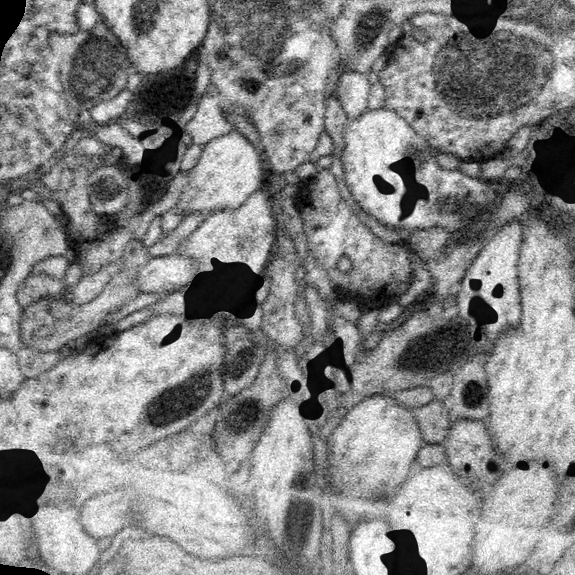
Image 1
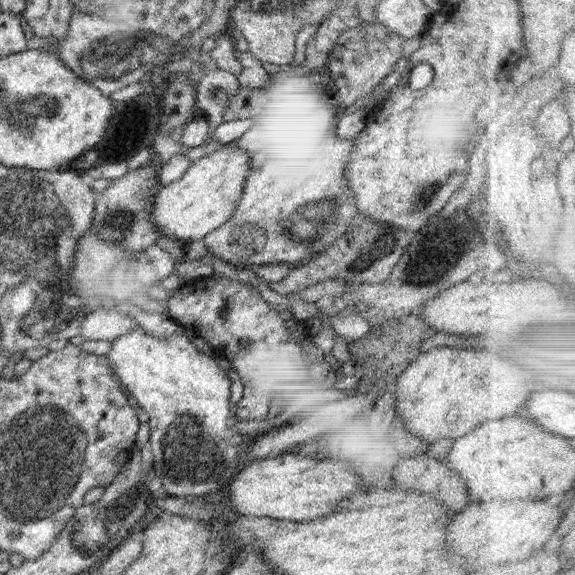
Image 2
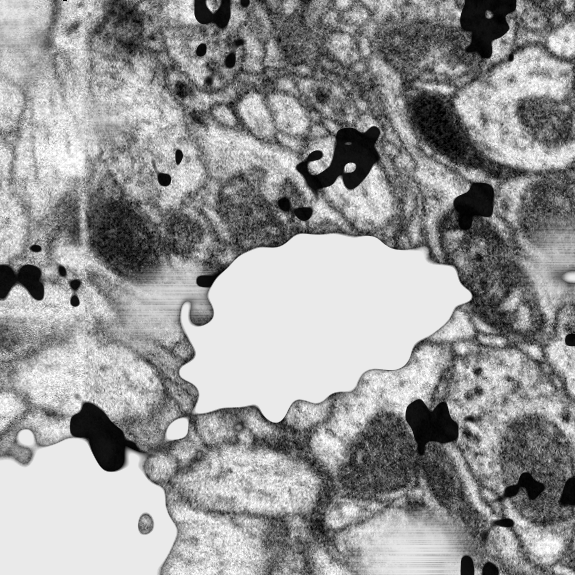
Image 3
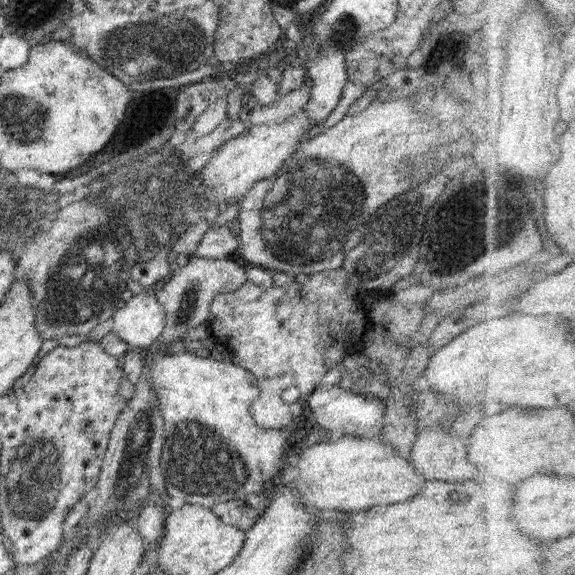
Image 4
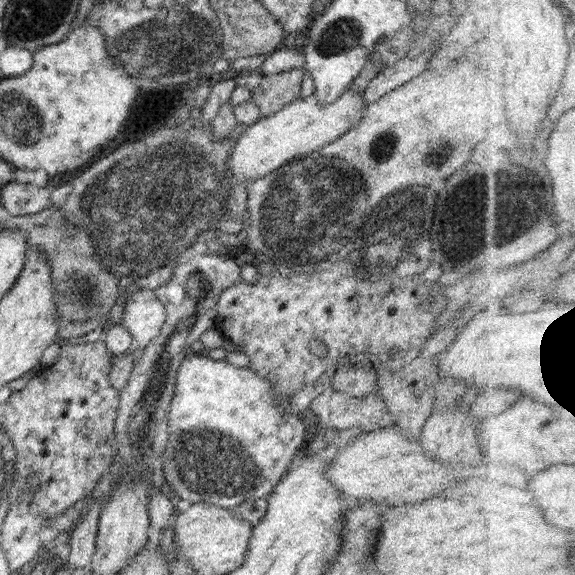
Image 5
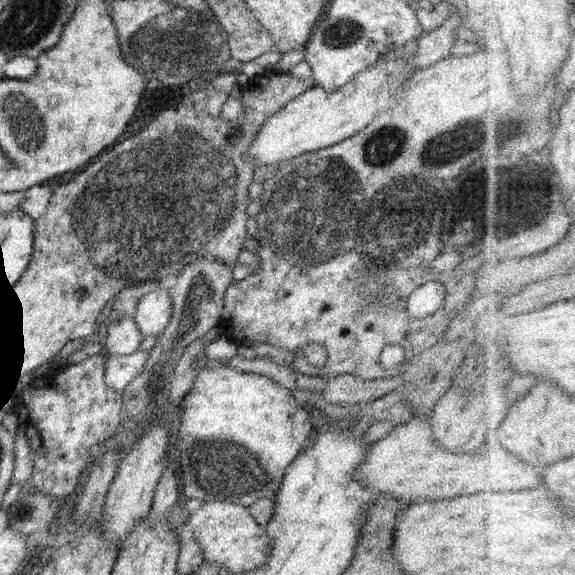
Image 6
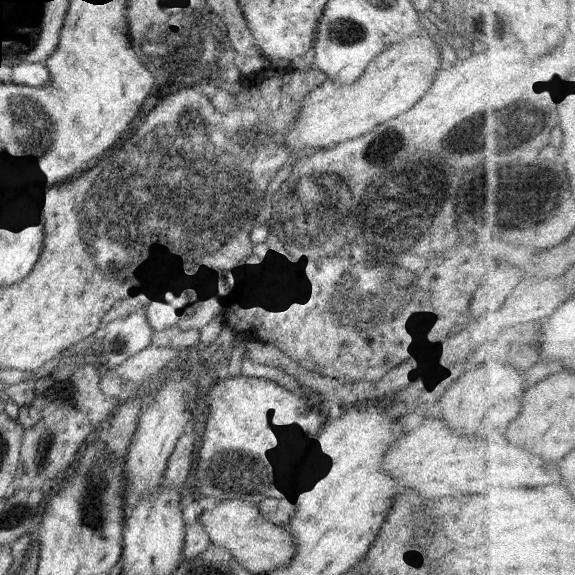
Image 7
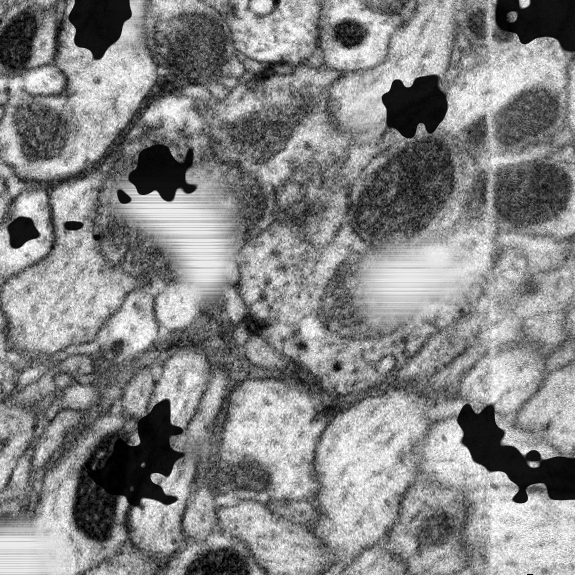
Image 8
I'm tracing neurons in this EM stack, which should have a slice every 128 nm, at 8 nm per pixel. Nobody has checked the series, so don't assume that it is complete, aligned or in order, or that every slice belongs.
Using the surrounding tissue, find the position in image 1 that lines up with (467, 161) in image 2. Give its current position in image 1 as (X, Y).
(134, 445)

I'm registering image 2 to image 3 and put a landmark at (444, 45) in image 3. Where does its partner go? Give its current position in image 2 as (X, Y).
(130, 45)

